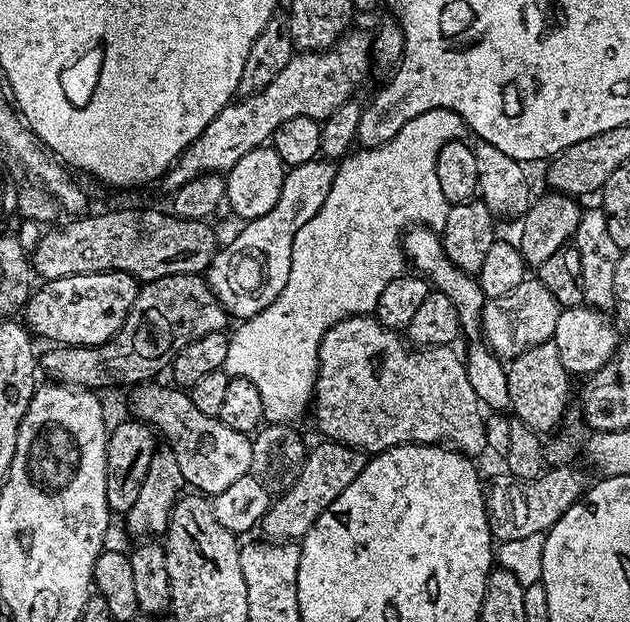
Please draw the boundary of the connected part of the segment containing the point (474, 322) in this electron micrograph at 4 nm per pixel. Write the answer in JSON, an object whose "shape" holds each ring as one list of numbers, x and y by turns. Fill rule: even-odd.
{"shape":[[414,225,412,228,404,231,403,249,408,265,420,277,424,278,432,289,443,292,443,296,448,296,453,301,455,312,459,312,459,324,461,325,462,335,466,339,468,337,480,339,482,337,481,313,487,301,486,296,481,291,481,286,477,283,474,275,461,271,447,258,442,235,438,231,430,230,428,225]]}

